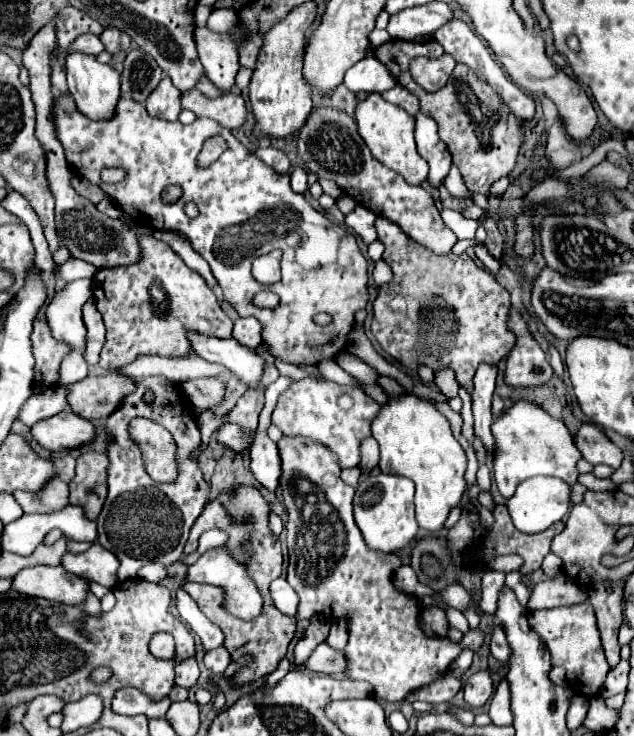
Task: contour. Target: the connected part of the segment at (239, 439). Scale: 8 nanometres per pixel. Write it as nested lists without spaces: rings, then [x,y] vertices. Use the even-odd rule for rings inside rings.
[[[225,424],[225,426],[219,430],[217,440],[219,440],[221,444],[233,448],[233,450],[241,450],[241,448],[245,448],[245,446],[251,444],[253,434],[247,436],[247,440],[243,440],[243,436],[239,436],[239,428],[235,428],[235,424]]]

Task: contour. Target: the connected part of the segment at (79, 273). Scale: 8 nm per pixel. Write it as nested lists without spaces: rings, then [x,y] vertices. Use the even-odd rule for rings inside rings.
[[[69,258],[67,262],[57,264],[55,268],[57,268],[59,276],[63,280],[67,280],[67,282],[77,280],[77,278],[91,278],[95,274],[95,270],[97,270],[93,264],[87,264],[87,262],[77,260],[77,258]]]

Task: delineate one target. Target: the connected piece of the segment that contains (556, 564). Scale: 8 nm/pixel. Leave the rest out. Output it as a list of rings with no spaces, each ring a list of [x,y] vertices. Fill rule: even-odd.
[[[550,552],[543,560],[541,568],[548,577],[556,577],[562,573],[561,559]]]

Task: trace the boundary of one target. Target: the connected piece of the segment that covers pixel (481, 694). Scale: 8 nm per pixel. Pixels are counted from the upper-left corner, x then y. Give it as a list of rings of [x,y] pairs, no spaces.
[[[477,672],[477,674],[469,676],[463,690],[465,690],[465,702],[469,704],[469,708],[477,710],[477,708],[485,706],[493,694],[493,682],[491,682],[489,672]]]

